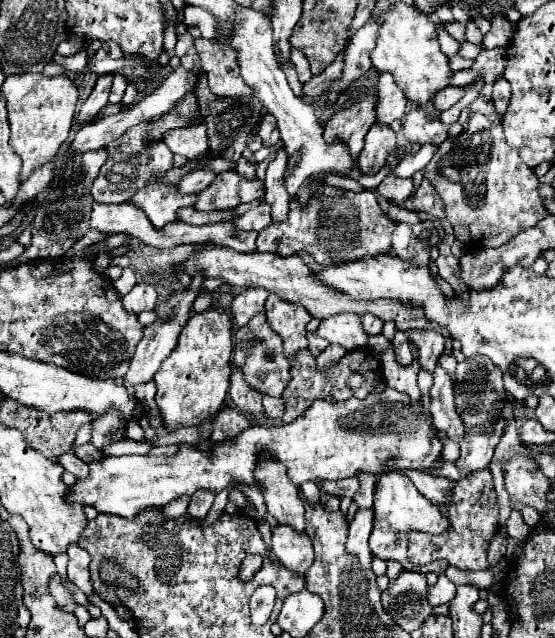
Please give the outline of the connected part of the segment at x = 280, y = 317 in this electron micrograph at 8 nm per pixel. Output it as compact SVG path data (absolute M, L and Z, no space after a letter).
M270 294L266 300L266 318L270 328L282 338L288 362L294 360L296 352L308 348L306 324L312 320L312 316L304 306L286 302Z

